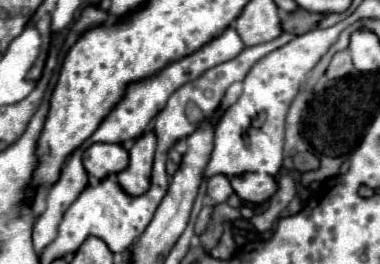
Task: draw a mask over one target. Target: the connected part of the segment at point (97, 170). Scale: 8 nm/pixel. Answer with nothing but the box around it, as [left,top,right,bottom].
[83,142,129,178]

